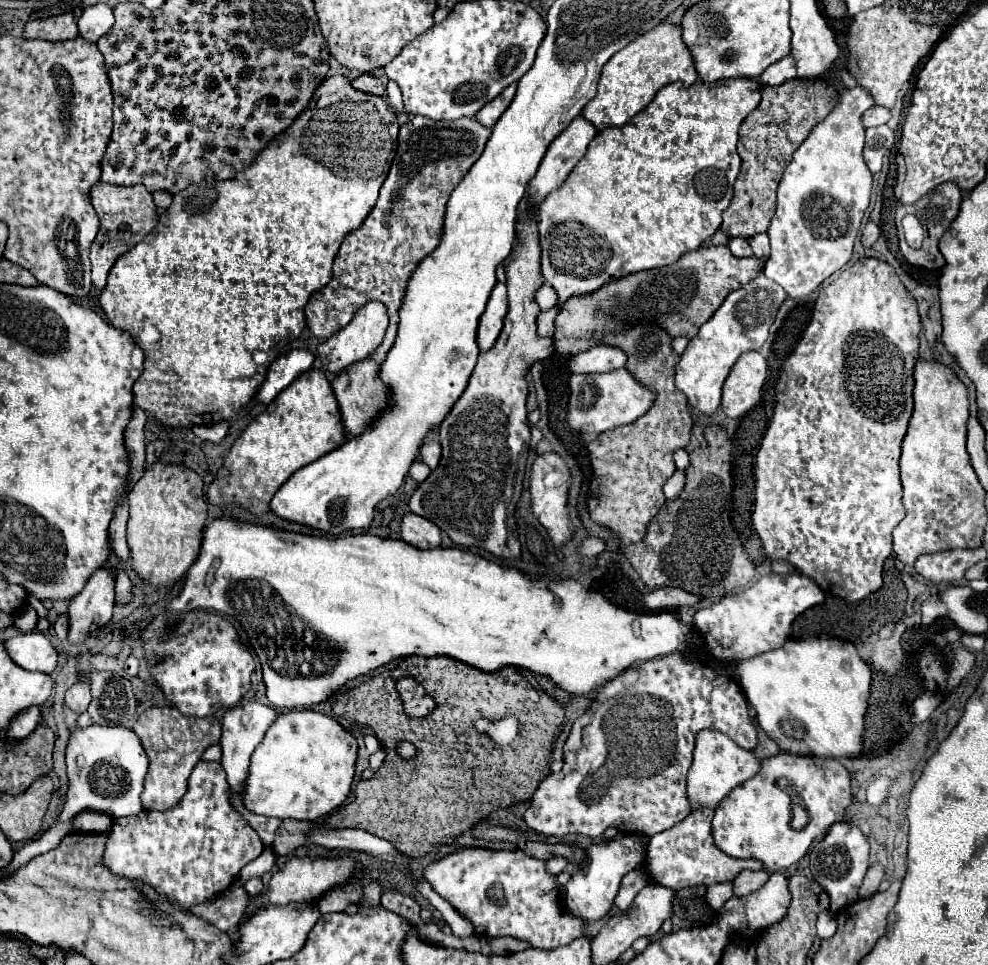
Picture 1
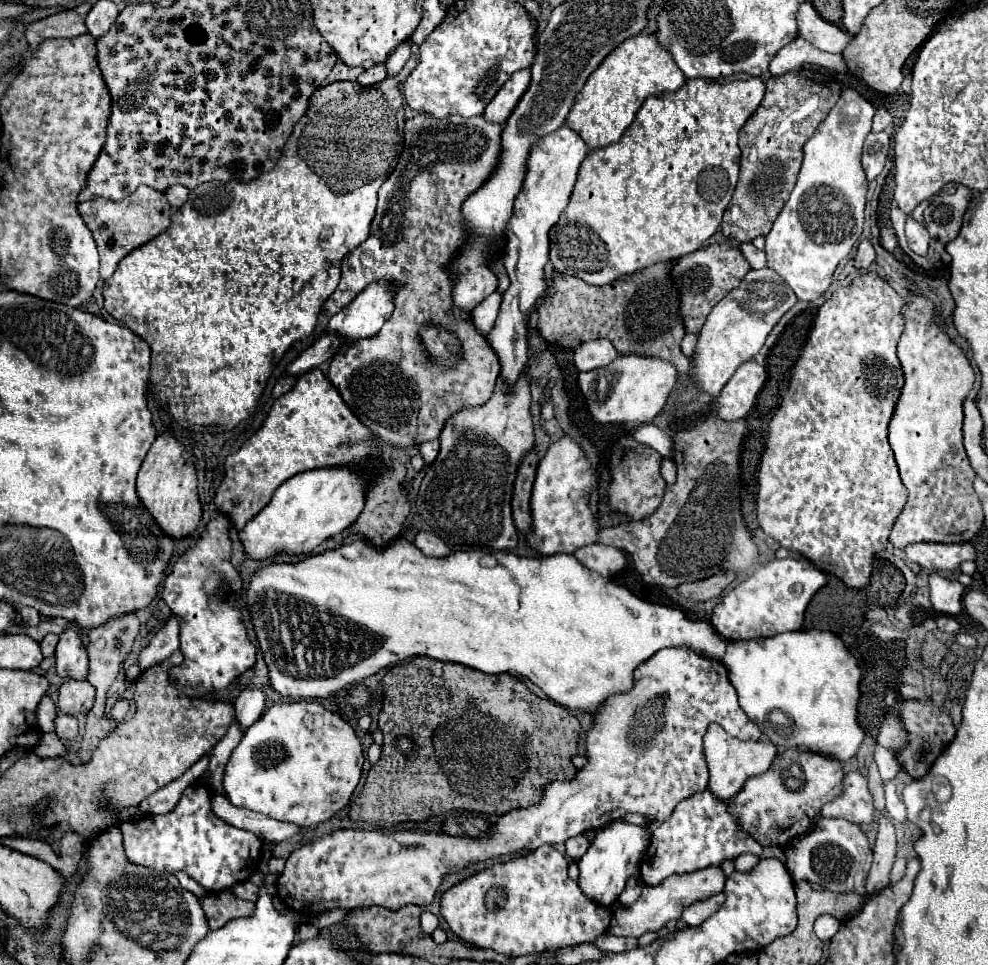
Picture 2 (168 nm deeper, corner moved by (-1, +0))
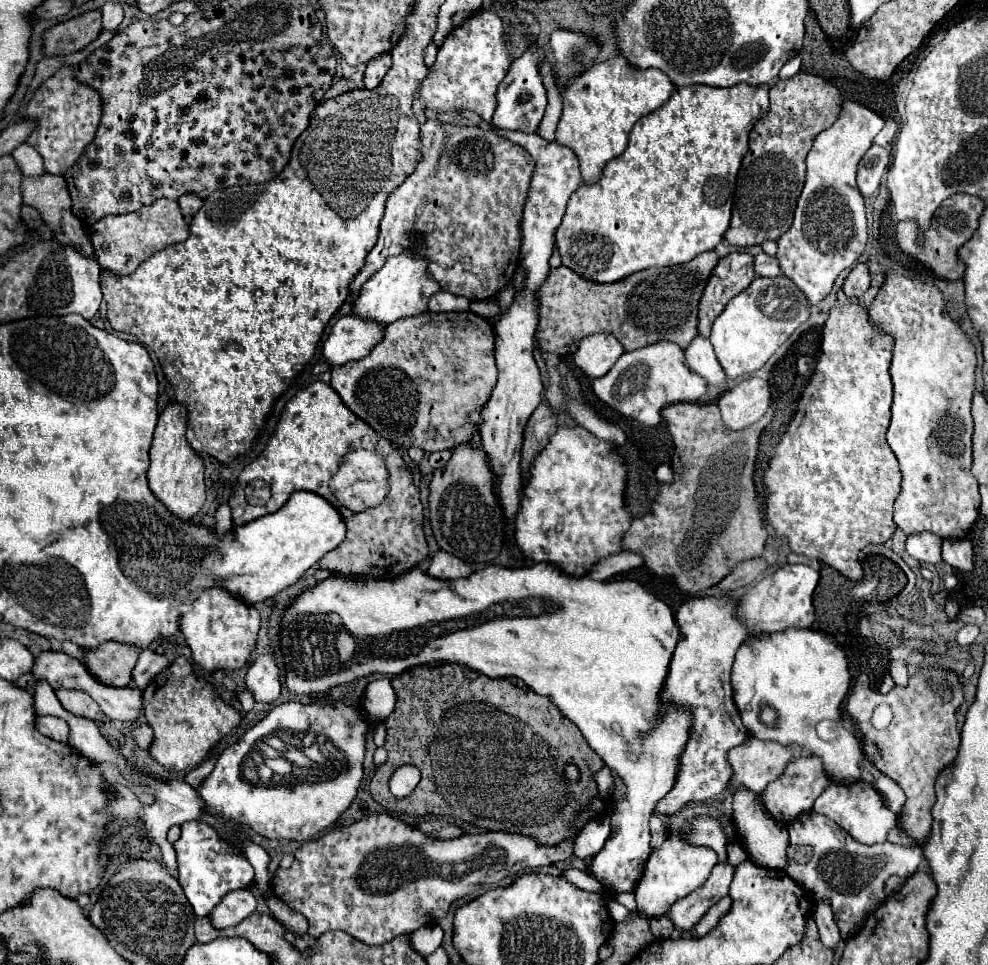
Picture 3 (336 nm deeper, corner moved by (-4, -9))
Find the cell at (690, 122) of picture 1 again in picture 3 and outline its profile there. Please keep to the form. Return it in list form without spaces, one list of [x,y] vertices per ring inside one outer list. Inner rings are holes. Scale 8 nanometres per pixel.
[[[735,84],[729,88],[717,88],[717,86],[685,86],[685,88],[675,88],[673,96],[663,104],[659,110],[643,116],[631,130],[629,134],[629,146],[627,150],[611,160],[605,168],[603,174],[599,176],[597,182],[593,184],[581,184],[569,198],[567,212],[563,216],[563,224],[559,226],[557,232],[557,248],[561,254],[561,262],[571,268],[575,274],[579,274],[585,280],[591,282],[601,282],[601,284],[611,284],[617,280],[623,280],[625,276],[631,276],[639,270],[651,268],[651,266],[673,266],[673,264],[683,264],[699,256],[701,252],[713,250],[721,240],[725,230],[729,228],[729,218],[731,218],[731,206],[733,206],[733,192],[735,192],[735,180],[737,172],[741,166],[743,156],[747,154],[747,136],[751,128],[757,124],[761,116],[767,114],[769,108],[769,86],[759,84],[759,86],[749,86],[749,84]]]

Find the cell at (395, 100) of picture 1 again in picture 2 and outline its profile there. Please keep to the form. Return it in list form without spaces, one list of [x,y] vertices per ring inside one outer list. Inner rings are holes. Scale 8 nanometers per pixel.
[[[410,39],[409,41],[404,42],[398,46],[388,57],[386,61],[387,67],[387,76],[393,77],[397,75],[402,67],[408,61],[411,53],[411,47],[414,45],[414,42]]]

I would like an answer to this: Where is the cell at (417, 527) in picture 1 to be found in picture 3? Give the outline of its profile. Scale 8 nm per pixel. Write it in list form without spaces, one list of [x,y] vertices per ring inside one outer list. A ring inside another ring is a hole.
[[[439,550],[433,558],[431,558],[431,564],[429,564],[429,570],[427,570],[433,578],[443,578],[443,580],[455,580],[455,578],[463,578],[463,576],[469,576],[473,572],[473,568],[463,562],[461,558],[449,554],[449,552],[443,552]]]

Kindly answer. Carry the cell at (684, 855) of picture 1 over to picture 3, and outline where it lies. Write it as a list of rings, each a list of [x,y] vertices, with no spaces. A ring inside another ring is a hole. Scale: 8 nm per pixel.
[[[699,804],[699,806],[687,806],[681,812],[677,812],[675,816],[671,816],[669,820],[669,838],[655,850],[651,852],[647,864],[645,864],[645,872],[643,878],[639,880],[637,888],[635,888],[635,898],[637,898],[637,912],[641,912],[647,918],[653,916],[663,916],[663,912],[667,910],[667,906],[671,906],[675,900],[687,896],[689,892],[693,892],[695,888],[699,888],[711,874],[713,866],[717,864],[717,854],[715,850],[707,848],[707,846],[695,846],[689,844],[685,834],[683,834],[683,826],[689,824],[695,816],[717,816],[719,822],[723,824],[723,832],[727,836],[727,842],[737,842],[737,830],[733,820],[723,814],[721,810],[707,806],[707,804]]]

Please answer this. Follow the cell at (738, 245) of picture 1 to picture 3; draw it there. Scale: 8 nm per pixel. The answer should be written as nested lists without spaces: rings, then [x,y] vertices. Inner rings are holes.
[[[765,252],[757,254],[757,256],[755,256],[755,274],[757,274],[757,276],[767,276],[767,278],[779,276],[781,270],[779,270],[779,262],[777,262],[777,258],[767,256]]]

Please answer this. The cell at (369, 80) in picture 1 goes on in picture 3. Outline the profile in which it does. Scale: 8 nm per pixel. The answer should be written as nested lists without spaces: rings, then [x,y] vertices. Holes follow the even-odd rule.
[[[377,56],[375,60],[369,60],[367,70],[365,70],[365,88],[373,90],[381,84],[381,80],[385,78],[385,74],[391,68],[391,56]]]

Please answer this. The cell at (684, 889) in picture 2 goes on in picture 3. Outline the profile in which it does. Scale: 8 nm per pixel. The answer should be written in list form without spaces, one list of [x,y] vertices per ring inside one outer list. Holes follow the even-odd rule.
[[[721,862],[715,864],[707,882],[699,886],[695,892],[671,904],[671,908],[665,912],[665,918],[671,920],[673,926],[679,930],[691,930],[715,902],[727,896],[731,880],[733,880],[733,866]]]

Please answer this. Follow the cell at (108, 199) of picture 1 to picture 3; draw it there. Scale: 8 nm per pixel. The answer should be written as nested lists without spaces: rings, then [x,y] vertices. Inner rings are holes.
[[[159,198],[149,206],[143,206],[139,212],[123,214],[123,216],[105,216],[91,224],[91,242],[95,248],[95,258],[101,270],[125,276],[131,274],[143,260],[153,256],[155,252],[183,242],[189,236],[189,226],[177,206],[177,202]]]

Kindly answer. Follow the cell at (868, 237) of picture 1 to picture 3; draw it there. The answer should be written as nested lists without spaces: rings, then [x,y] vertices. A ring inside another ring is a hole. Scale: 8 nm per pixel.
[[[857,264],[849,276],[843,282],[843,290],[849,298],[859,298],[871,284],[871,276],[869,276],[869,266],[867,264]]]

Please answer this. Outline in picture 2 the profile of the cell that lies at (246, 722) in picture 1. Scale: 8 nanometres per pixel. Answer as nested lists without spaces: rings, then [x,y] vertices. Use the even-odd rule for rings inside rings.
[[[254,685],[246,687],[238,695],[238,699],[234,703],[234,709],[236,709],[236,719],[240,721],[242,731],[246,731],[264,713],[264,693]]]

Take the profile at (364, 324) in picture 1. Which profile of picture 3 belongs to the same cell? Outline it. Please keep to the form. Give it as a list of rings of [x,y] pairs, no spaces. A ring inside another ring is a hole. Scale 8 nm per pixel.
[[[399,254],[399,256],[391,256],[391,260],[387,260],[387,264],[377,270],[361,288],[351,314],[361,318],[361,320],[369,320],[369,322],[377,322],[381,326],[389,326],[391,322],[405,318],[405,316],[413,316],[413,314],[421,314],[427,312],[427,302],[429,298],[439,292],[439,284],[435,284],[427,272],[425,272],[425,260],[417,254]]]

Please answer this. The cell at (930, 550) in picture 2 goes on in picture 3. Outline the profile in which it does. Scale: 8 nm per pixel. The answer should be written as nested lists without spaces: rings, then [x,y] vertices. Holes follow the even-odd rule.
[[[921,534],[921,536],[909,536],[907,538],[907,554],[913,556],[919,562],[927,564],[941,564],[941,540],[939,536]]]

